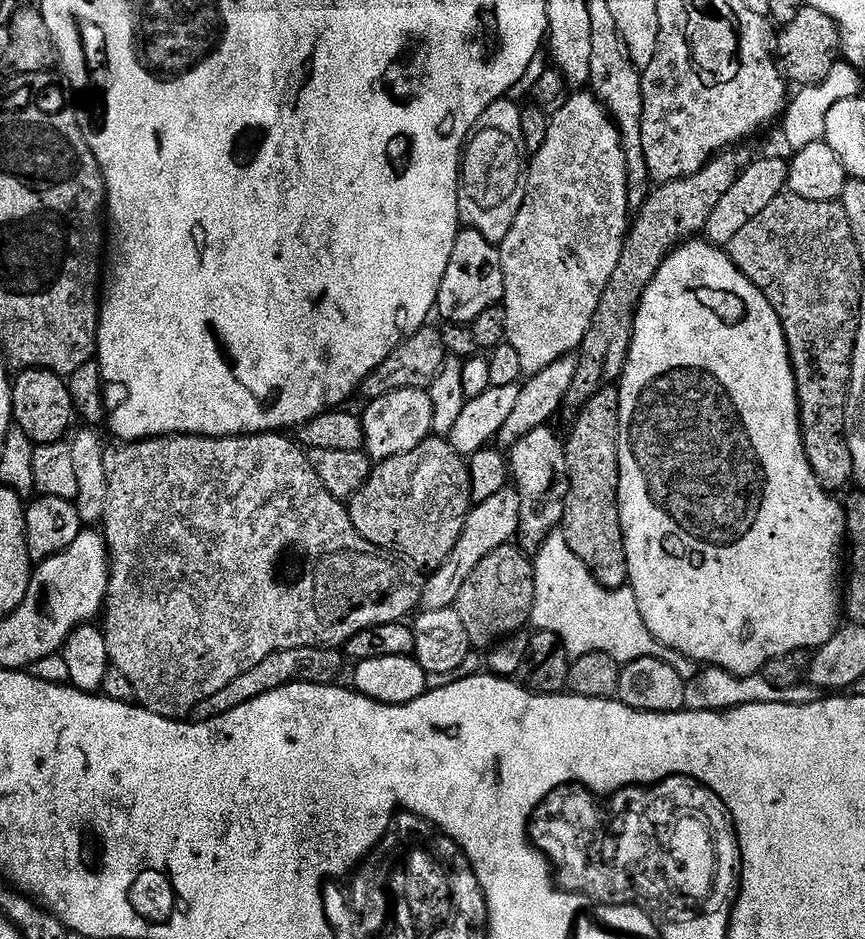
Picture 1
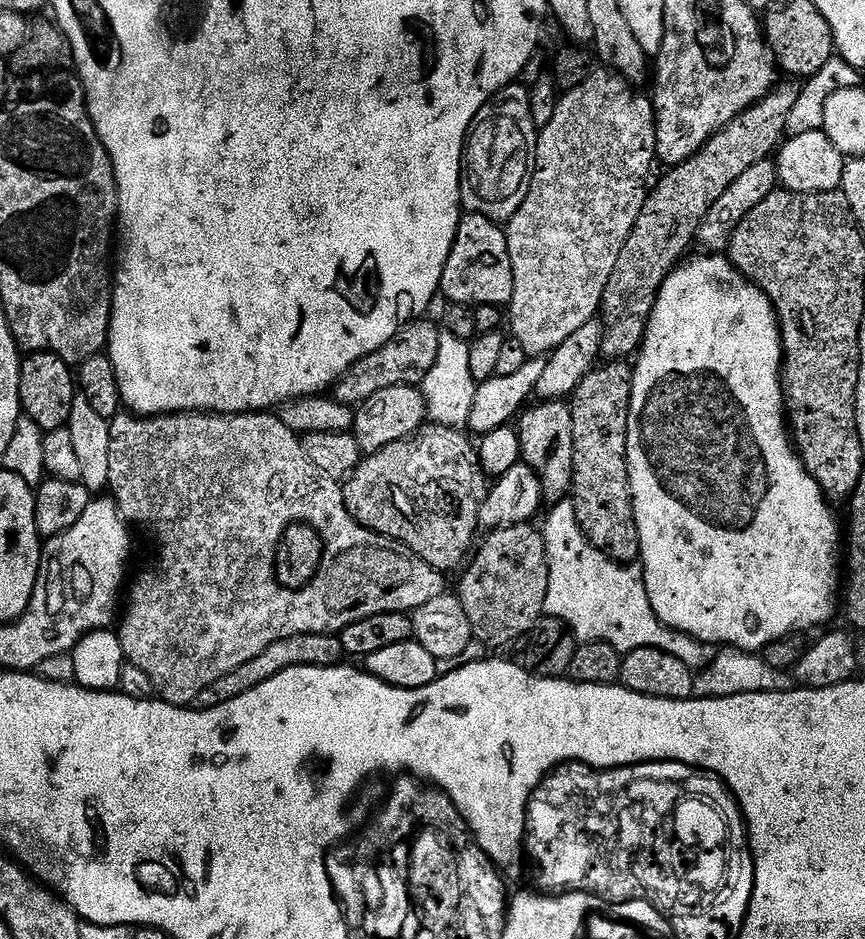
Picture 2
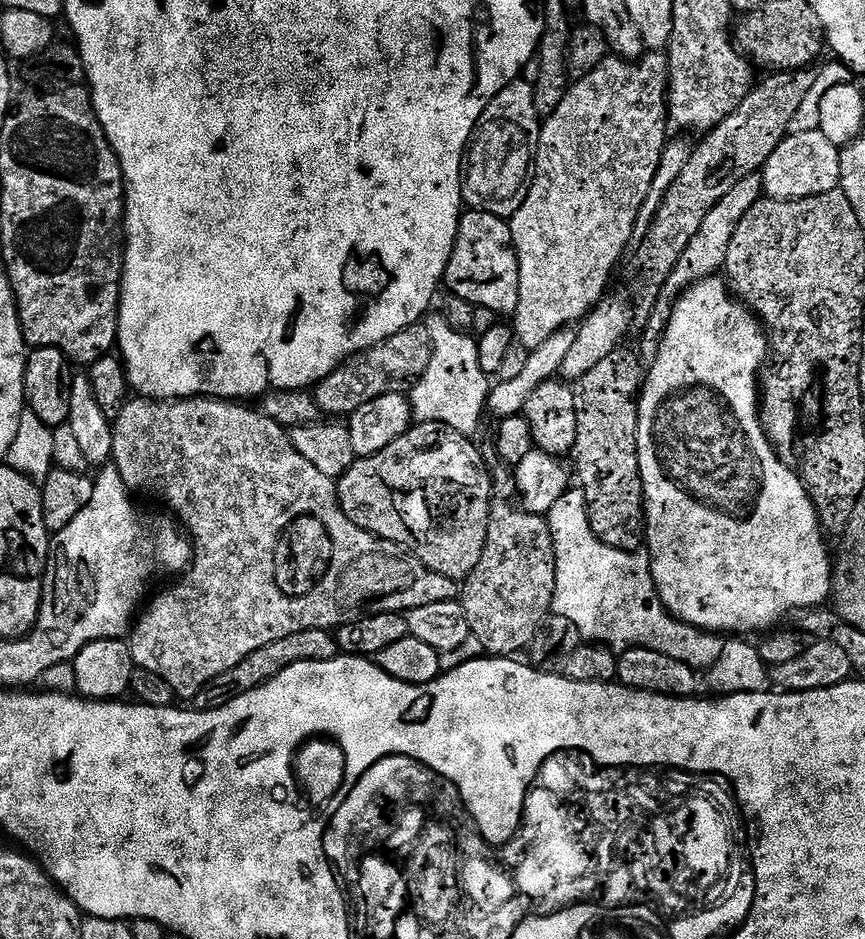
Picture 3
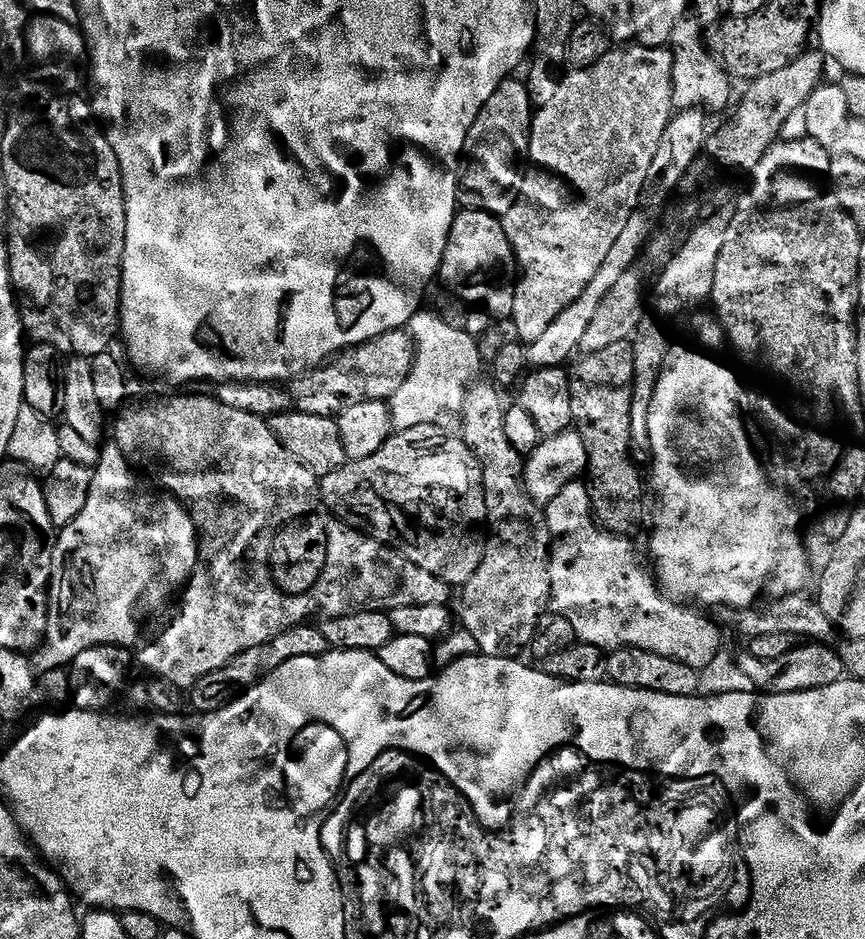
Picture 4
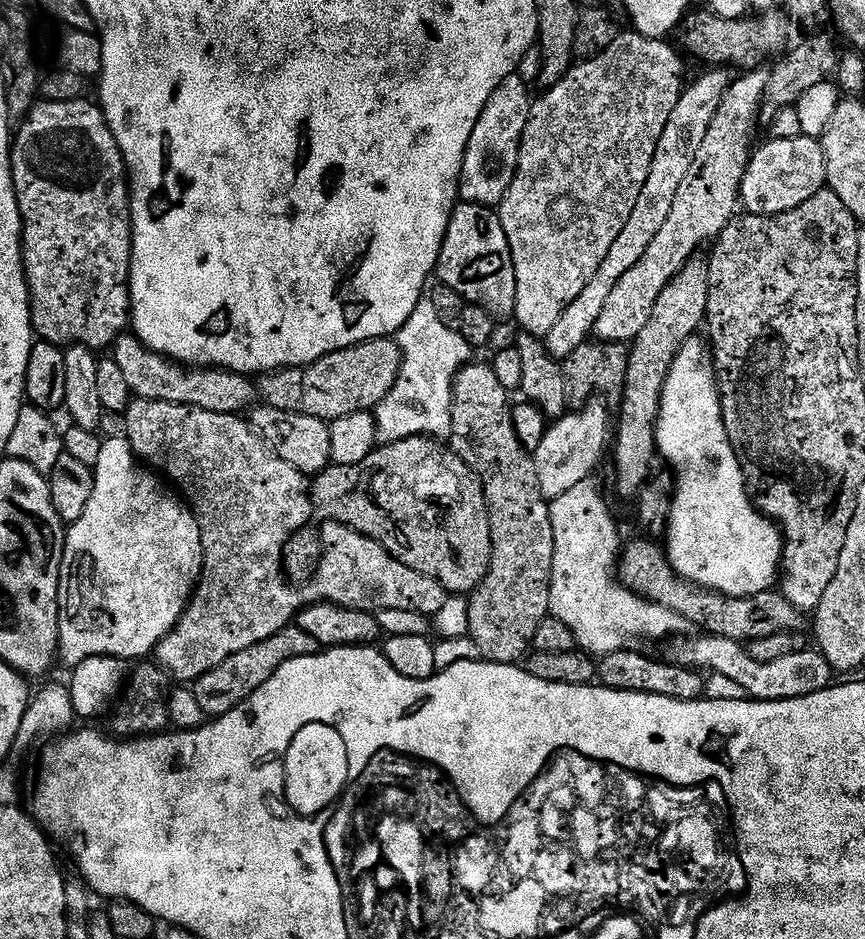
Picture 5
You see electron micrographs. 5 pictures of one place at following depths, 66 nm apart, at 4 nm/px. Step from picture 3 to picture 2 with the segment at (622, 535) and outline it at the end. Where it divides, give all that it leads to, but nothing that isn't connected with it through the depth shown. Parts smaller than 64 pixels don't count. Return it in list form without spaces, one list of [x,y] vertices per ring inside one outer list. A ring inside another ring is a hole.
[[[628,362],[601,363],[590,374],[586,374],[586,378],[582,378],[570,400],[574,418],[574,470],[570,499],[576,508],[580,529],[590,543],[617,562],[635,561],[640,550],[640,540],[632,522],[632,501],[628,491],[628,411],[632,370],[633,365]]]

